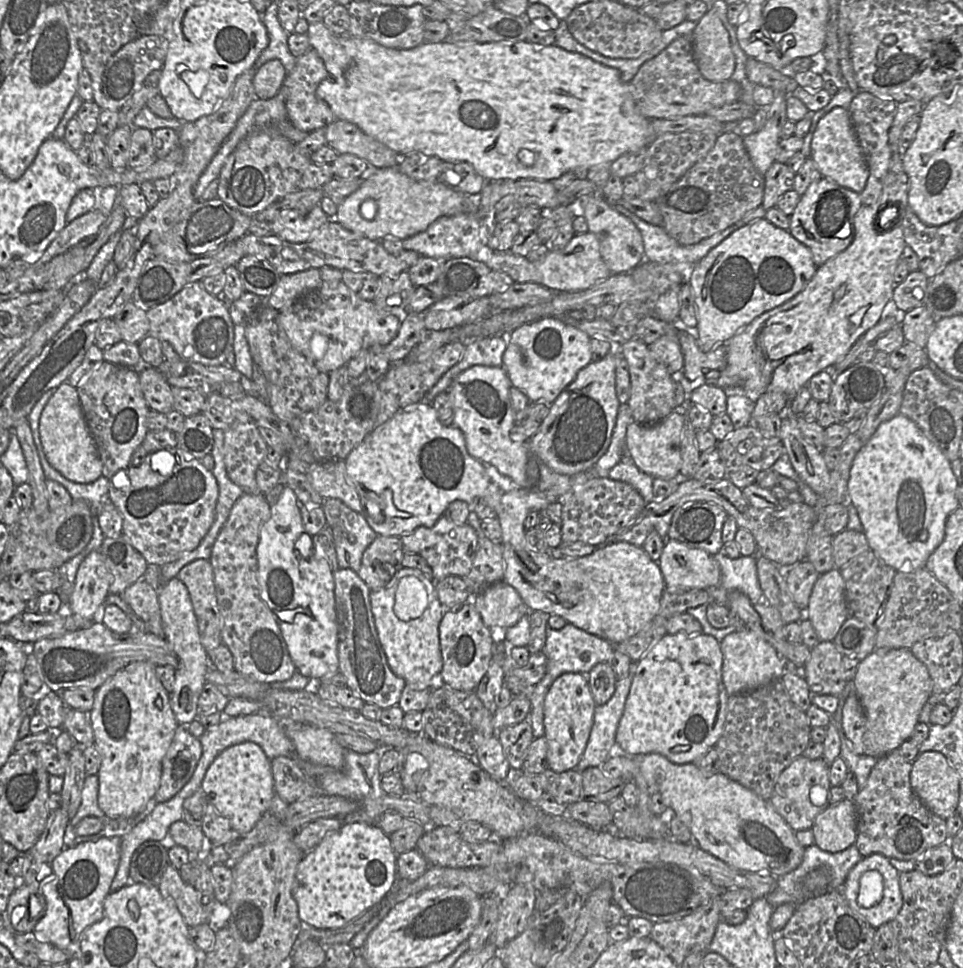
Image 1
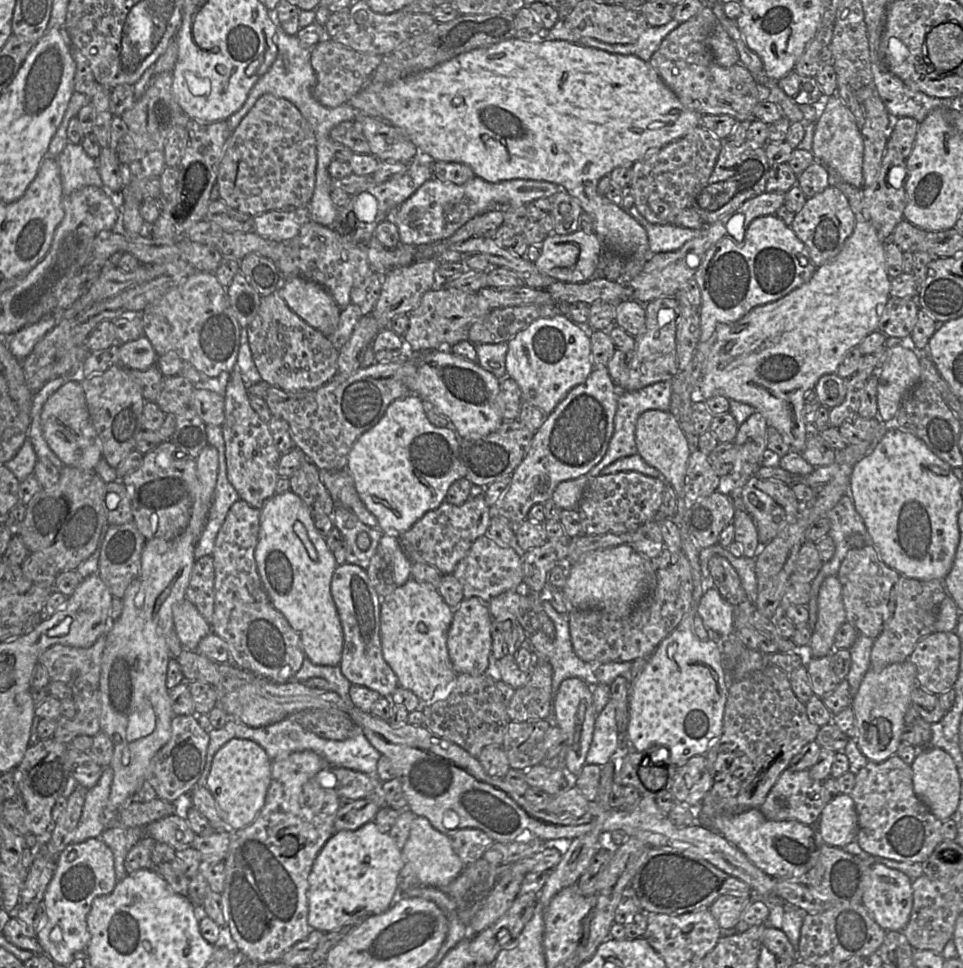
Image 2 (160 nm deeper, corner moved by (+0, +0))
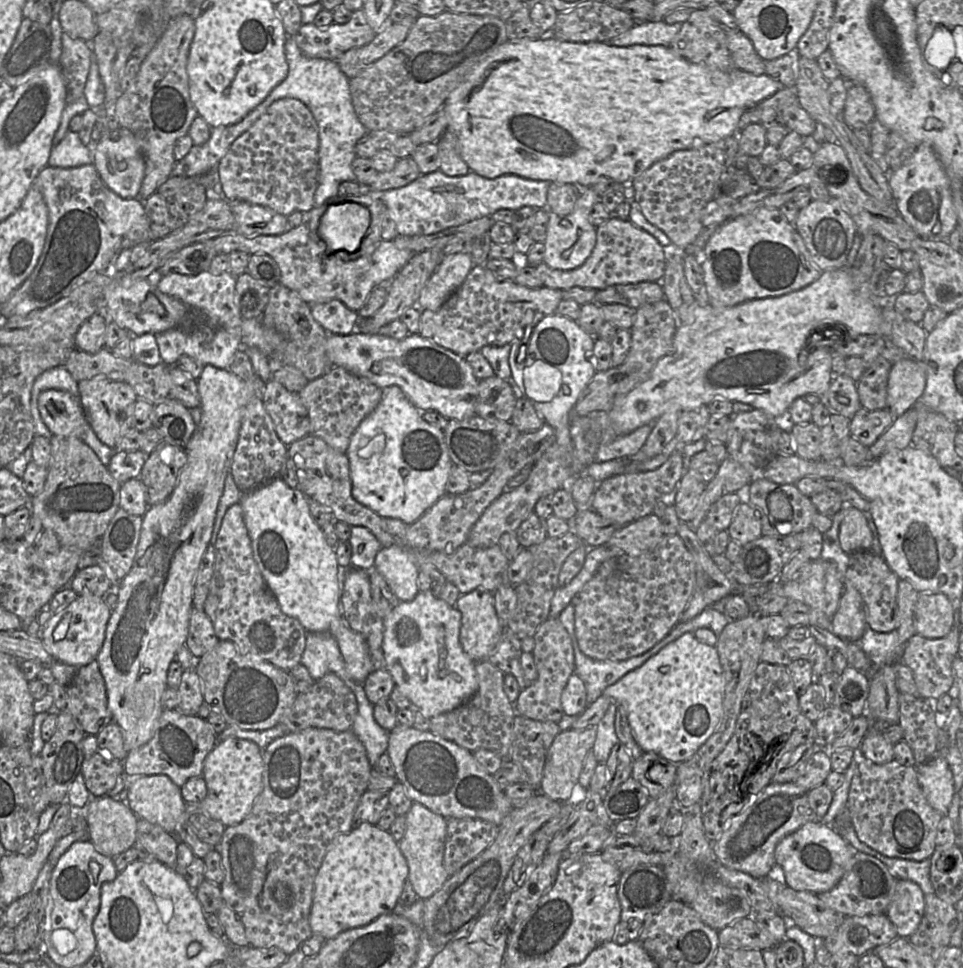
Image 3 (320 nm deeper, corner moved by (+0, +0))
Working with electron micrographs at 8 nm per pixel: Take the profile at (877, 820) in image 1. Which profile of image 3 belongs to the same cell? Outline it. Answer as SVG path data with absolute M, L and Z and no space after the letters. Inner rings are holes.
M866 759L858 765L852 778L847 809L858 839L884 856L919 862L929 859L937 847L935 838L943 815L927 802L919 785L915 766L906 767L896 760L875 764Z

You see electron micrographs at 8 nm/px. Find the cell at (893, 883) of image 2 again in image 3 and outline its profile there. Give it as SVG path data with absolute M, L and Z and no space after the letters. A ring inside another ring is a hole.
M899 879L886 916L895 926L898 937L909 938L918 928L924 914L925 900L920 887Z

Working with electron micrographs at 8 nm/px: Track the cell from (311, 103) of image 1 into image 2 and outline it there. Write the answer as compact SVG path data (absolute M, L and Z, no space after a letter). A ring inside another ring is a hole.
M331 38L319 41L310 49L310 62L317 78L312 90L313 97L329 108L348 102L364 87L382 58L383 55L362 53Z

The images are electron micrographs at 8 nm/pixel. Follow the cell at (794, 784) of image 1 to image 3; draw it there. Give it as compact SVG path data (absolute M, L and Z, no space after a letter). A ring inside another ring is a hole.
M771 782L756 796L752 796L742 811L726 823L720 839L712 843L718 861L731 870L749 874L755 879L768 876L775 865L778 843L806 823L820 823L810 807L808 792L794 782Z

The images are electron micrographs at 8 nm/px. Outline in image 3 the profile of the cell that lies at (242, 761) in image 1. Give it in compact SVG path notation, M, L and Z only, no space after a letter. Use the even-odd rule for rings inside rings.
M230 736L218 742L204 760L202 776L206 782L207 796L199 804L187 805L191 809L198 809L209 817L220 821L225 827L236 825L248 816L263 789L263 770L263 749L253 741Z

